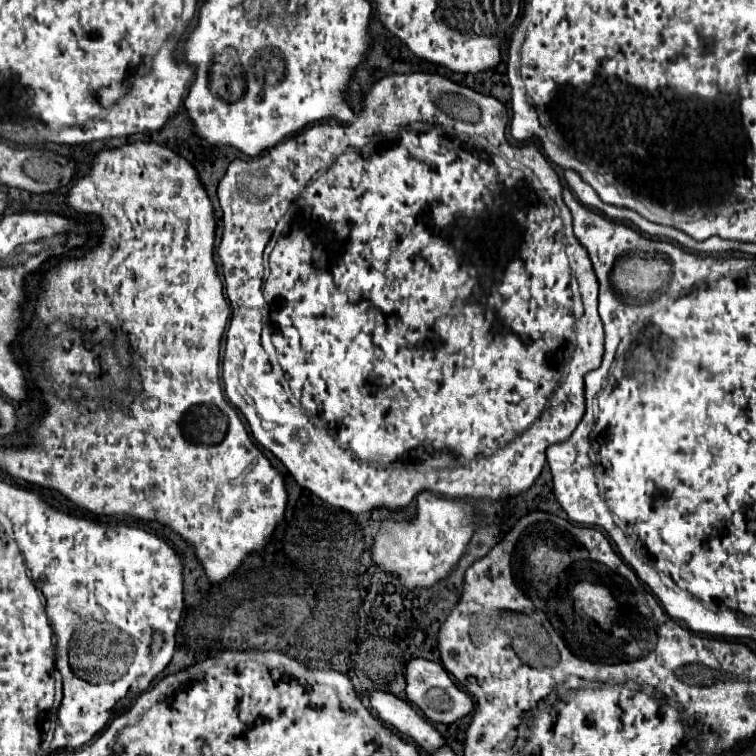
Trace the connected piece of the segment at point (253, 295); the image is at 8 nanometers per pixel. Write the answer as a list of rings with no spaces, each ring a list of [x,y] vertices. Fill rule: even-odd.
[[[424,72],[392,74],[382,78],[370,88],[370,92],[364,96],[364,110],[358,114],[354,124],[350,126],[334,122],[312,124],[294,136],[284,138],[284,142],[278,142],[264,156],[252,160],[240,158],[232,160],[224,178],[218,184],[222,226],[224,226],[222,240],[218,246],[218,258],[222,266],[226,296],[232,306],[230,326],[226,332],[226,350],[222,360],[222,380],[228,400],[248,420],[254,440],[258,444],[264,444],[264,448],[268,448],[278,460],[282,460],[282,464],[290,470],[290,474],[302,488],[308,488],[318,498],[336,508],[344,508],[354,514],[372,512],[374,508],[396,510],[408,506],[414,500],[414,496],[420,494],[422,490],[430,490],[452,498],[476,498],[476,500],[482,498],[498,500],[502,496],[520,494],[528,490],[542,472],[542,466],[546,464],[546,448],[554,442],[566,440],[582,420],[584,414],[582,378],[590,366],[592,370],[600,366],[604,354],[602,344],[604,330],[596,310],[598,308],[596,276],[592,272],[588,254],[584,252],[584,248],[580,248],[580,244],[576,244],[576,238],[572,234],[572,216],[562,202],[562,185],[556,171],[550,165],[550,161],[544,158],[544,153],[535,142],[515,146],[506,140],[506,124],[508,124],[506,106],[492,96],[484,96],[470,88],[458,86],[452,80],[438,74],[424,74]],[[294,202],[296,202],[294,218],[286,228],[282,240],[278,240],[274,250],[270,252],[270,276],[265,280],[263,254],[266,244],[270,242],[276,224]],[[436,212],[458,216],[454,216],[454,224],[442,226],[440,230],[434,216]],[[574,317],[576,318],[574,352],[570,359],[565,361],[562,374],[562,360],[568,348],[568,340],[572,340]],[[478,438],[484,440],[486,452],[474,456],[470,462],[464,460],[462,454],[466,454],[466,448],[474,444]]]

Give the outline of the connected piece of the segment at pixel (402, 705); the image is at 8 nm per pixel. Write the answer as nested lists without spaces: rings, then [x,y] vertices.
[[[374,690],[370,692],[370,704],[378,712],[382,722],[410,736],[428,754],[434,754],[438,748],[446,744],[442,734],[428,720],[424,720],[406,700],[382,690]]]

